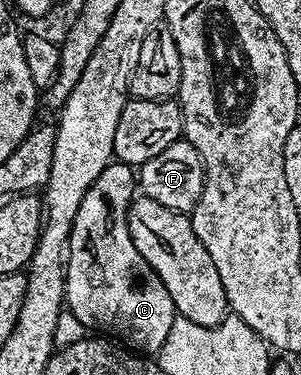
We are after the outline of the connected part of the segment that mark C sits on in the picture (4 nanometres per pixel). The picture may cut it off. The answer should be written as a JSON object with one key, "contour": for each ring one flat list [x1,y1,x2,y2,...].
{"contour":[[113,161,106,166,85,193,70,230,64,268,64,298,69,311,87,328,97,323,116,334,125,345,142,354,159,353,168,338,176,311,163,282,147,261,136,251,127,226,127,212,136,194,136,174,125,162]]}

